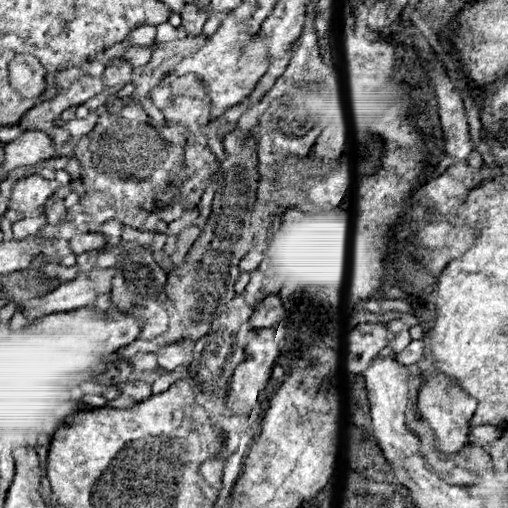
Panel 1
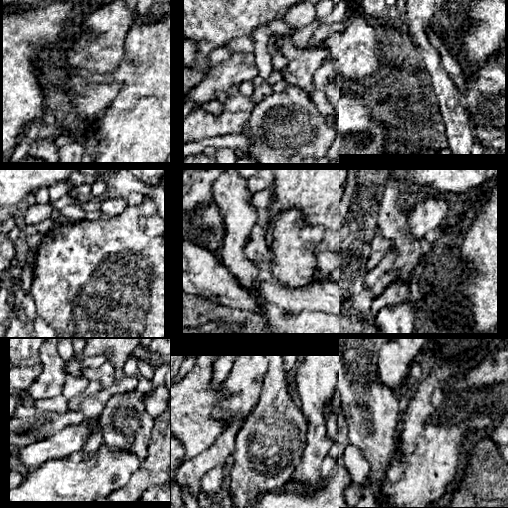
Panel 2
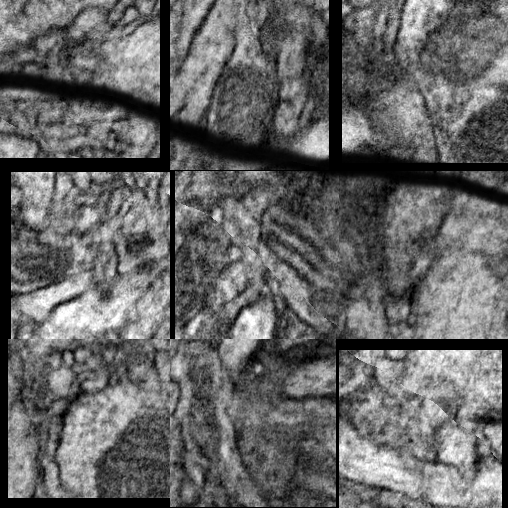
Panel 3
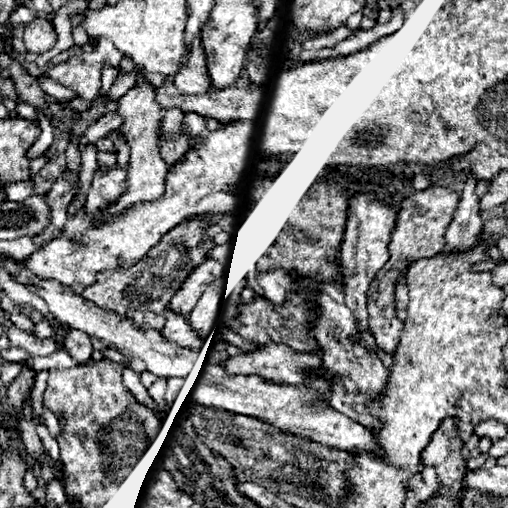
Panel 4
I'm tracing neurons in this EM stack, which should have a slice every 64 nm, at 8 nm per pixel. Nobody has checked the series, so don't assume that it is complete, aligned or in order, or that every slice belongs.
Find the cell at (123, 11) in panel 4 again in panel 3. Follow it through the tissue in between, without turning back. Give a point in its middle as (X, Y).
(152, 56)

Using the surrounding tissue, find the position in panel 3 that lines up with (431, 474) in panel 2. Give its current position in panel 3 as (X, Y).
(271, 475)

